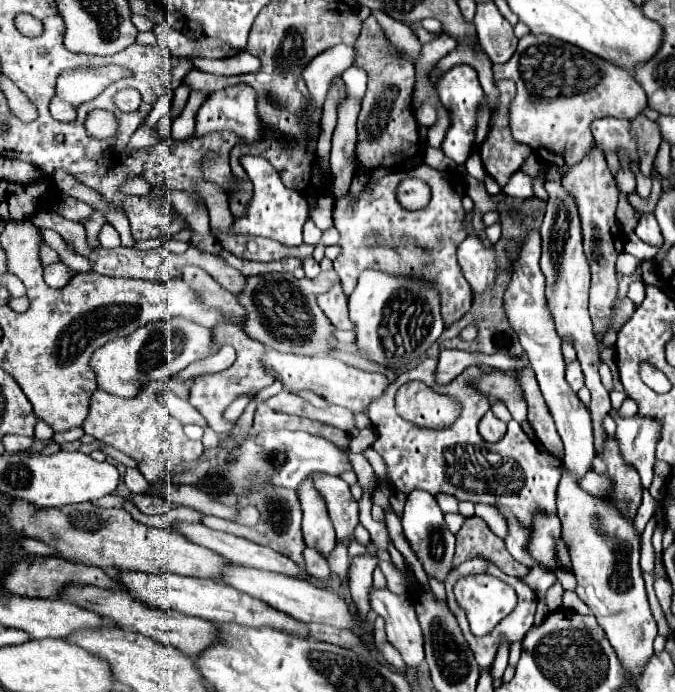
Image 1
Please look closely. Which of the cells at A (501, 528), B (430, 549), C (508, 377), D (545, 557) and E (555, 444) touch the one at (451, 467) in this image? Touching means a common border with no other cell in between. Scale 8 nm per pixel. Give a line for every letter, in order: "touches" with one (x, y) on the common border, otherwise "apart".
A: touches (500, 513)
B: touches (423, 490)
C: touches (478, 389)
D: touches (530, 531)
E: touches (553, 455)

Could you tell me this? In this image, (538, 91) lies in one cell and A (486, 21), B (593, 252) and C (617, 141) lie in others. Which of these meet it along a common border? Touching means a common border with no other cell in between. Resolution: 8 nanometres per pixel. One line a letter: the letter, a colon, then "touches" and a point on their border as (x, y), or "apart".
A: touches (511, 55)
B: touches (581, 159)
C: touches (601, 117)

